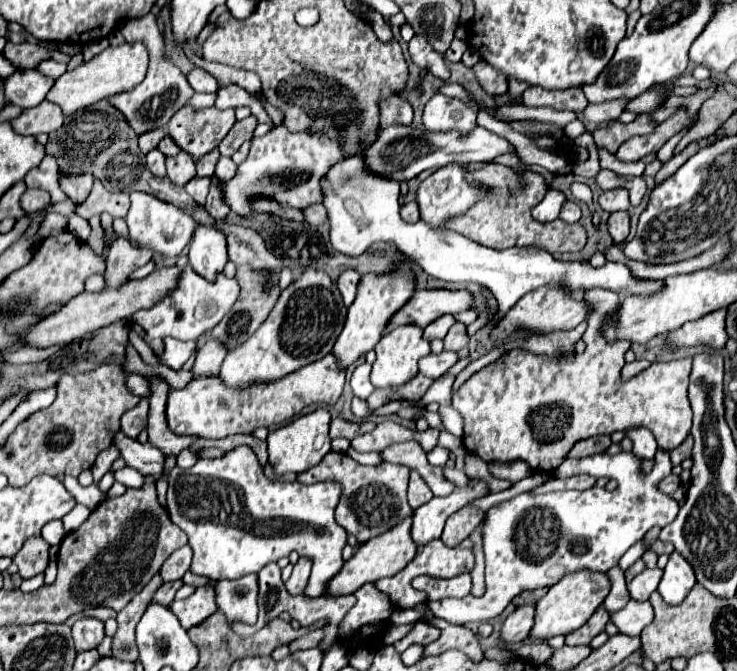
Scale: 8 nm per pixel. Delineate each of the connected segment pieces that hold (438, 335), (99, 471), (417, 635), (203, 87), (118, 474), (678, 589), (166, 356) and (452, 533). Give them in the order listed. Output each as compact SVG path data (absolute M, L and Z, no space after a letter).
M442 315L436 321L432 321L426 329L424 329L424 339L432 341L432 339L444 339L448 329L454 325L454 317L452 315Z
M110 447L110 449L106 449L106 451L102 451L102 453L98 455L96 463L94 463L91 468L94 483L98 483L98 481L111 470L112 461L114 461L118 455L120 455L120 453L118 453L118 449L114 449L114 447Z
M418 619L416 623L412 623L412 631L410 631L406 637L402 637L402 639L394 645L394 649L396 649L398 653L402 653L402 651L404 651L408 645L412 645L412 643L428 645L428 643L432 643L438 635L440 635L440 629L438 629L438 627L430 625L426 619Z
M194 67L188 75L188 83L196 93L216 93L218 91L218 79L214 75L210 75L208 71L204 71L202 67Z
M126 466L114 472L114 480L128 488L140 488L144 484L142 475L134 468Z
M674 551L664 569L664 577L658 585L658 593L668 605L678 605L686 599L694 583L696 583L696 577L690 563L680 553Z
M166 337L164 339L164 353L160 355L160 359L164 361L164 365L178 371L194 353L196 353L196 341L186 341L184 343L184 341Z
M462 507L458 513L452 513L444 525L444 533L442 533L442 541L448 547L456 547L462 539L466 539L472 529L484 519L484 511L476 509L476 507Z

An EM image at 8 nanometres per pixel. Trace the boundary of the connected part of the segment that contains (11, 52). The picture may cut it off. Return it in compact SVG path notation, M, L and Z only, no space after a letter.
M6 43L2 51L14 65L16 69L34 69L42 59L48 59L50 53L48 49L34 45L34 43Z

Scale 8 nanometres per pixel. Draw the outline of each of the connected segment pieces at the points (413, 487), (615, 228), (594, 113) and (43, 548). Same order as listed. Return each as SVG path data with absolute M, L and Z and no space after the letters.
M410 471L410 485L408 485L408 503L410 507L420 507L424 503L428 503L434 495L430 493L430 487L422 481L422 477L418 477L418 473Z
M618 211L618 213L610 213L608 217L608 231L614 239L614 243L620 243L628 237L628 231L630 231L630 219L628 219L628 213L626 211Z
M622 99L606 101L600 105L588 105L584 109L584 119L588 123L594 123L594 125L606 125L610 121L616 121L622 115L624 105L626 105L626 101L622 101Z
M30 537L26 541L24 549L14 555L14 563L18 565L18 573L22 575L22 579L34 577L46 569L48 549L50 545L42 537Z

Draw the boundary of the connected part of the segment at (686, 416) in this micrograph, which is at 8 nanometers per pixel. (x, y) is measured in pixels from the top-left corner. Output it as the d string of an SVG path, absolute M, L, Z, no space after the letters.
M606 289L584 293L592 321L582 335L586 351L572 359L544 359L522 349L508 355L470 377L452 397L452 407L464 421L463 445L486 463L524 459L532 471L554 471L580 439L610 435L628 427L648 427L658 447L670 451L678 447L692 425L692 409L686 401L686 373L692 359L652 363L630 381L620 379L625 353L631 343L610 342L600 335L602 323L620 305L620 295Z

